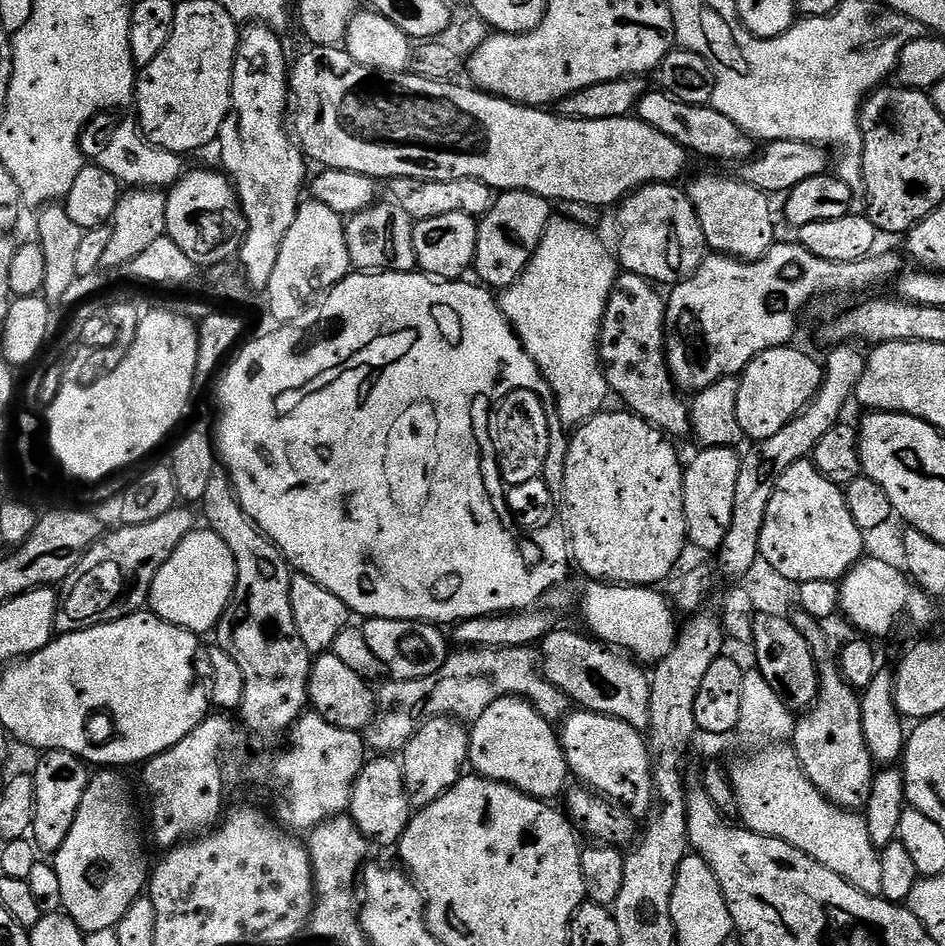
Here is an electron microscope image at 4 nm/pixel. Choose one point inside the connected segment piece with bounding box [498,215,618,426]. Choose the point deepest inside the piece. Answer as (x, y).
(556, 306)

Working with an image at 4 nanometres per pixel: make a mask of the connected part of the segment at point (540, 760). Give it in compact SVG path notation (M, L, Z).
M503 696L486 706L486 714L470 728L468 763L475 775L500 780L536 800L555 801L555 796L569 787L568 763L557 729L522 696Z

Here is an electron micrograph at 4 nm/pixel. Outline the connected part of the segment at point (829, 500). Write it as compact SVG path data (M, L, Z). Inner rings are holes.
M805 458L794 462L794 466L790 466L790 470L782 474L782 478L778 478L778 486L774 490L774 498L770 498L770 506L766 510L766 518L762 526L759 557L774 566L783 578L792 580L796 586L802 582L823 580L840 582L865 555L864 540L866 540L865 533L861 532L858 526L854 526L854 518L850 518L850 510L846 510L844 489L822 478L819 470L812 465L811 459Z

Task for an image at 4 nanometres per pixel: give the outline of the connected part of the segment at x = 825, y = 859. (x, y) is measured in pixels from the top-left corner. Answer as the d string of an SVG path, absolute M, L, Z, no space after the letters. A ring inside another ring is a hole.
M768 746L730 768L732 788L743 827L770 838L778 838L834 870L846 882L868 896L880 896L882 871L880 853L870 842L868 822L863 815L838 808L806 778L790 746Z

